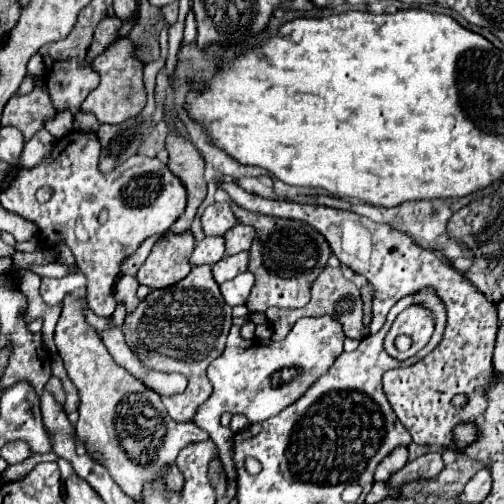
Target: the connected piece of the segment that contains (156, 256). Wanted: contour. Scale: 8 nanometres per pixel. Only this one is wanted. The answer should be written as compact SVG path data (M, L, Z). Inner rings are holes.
M192 232L182 234L164 234L152 248L148 260L138 270L140 284L146 284L150 290L166 288L188 276L192 270L190 256L196 240Z

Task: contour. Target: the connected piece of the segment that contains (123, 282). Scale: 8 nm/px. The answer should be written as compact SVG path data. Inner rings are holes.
M120 276L116 282L116 288L114 288L114 298L118 302L124 302L128 312L132 312L138 304L136 290L138 290L138 280L134 276Z

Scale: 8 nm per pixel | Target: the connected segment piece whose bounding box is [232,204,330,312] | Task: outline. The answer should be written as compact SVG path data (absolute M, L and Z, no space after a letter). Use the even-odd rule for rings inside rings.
M232 204L232 210L238 222L252 224L256 228L256 240L250 248L250 262L248 262L248 270L256 276L256 284L246 302L248 310L266 312L270 306L278 308L306 306L310 300L308 292L310 284L326 268L326 262L330 258L330 246L326 238L306 222L254 214L236 204Z

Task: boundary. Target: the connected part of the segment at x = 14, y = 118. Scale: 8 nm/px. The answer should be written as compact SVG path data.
M40 80L34 86L34 92L26 96L14 94L8 104L4 106L2 114L2 126L18 126L18 130L24 134L24 140L30 142L30 138L44 128L44 122L54 118L56 110L50 102L50 96L46 92L46 84Z

